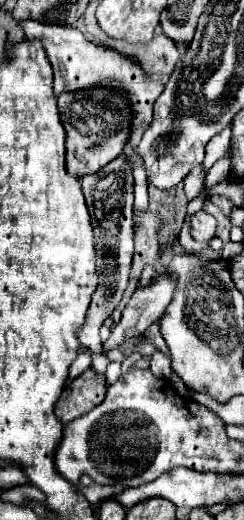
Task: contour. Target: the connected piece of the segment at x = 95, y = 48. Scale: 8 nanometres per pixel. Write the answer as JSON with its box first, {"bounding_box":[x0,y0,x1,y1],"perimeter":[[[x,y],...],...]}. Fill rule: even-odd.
{"bounding_box":[19,19,163,127],"perimeter":[[[27,19],[23,23],[19,23],[19,27],[25,33],[25,39],[33,41],[33,39],[41,39],[43,49],[53,65],[53,73],[55,73],[55,81],[53,81],[53,91],[63,93],[63,91],[77,91],[77,89],[89,89],[89,87],[113,87],[119,91],[129,93],[129,103],[131,109],[135,113],[135,123],[141,127],[149,125],[151,121],[151,113],[153,113],[153,103],[155,99],[161,95],[163,85],[153,81],[151,75],[143,73],[143,69],[139,65],[135,65],[133,61],[125,59],[123,55],[119,55],[117,51],[105,49],[103,45],[87,39],[79,29],[69,27],[69,25],[45,25],[33,19]]]}

